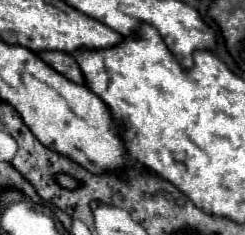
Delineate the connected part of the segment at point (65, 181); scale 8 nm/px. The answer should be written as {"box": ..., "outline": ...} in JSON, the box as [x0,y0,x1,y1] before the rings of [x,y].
{"box":[56,173,82,191],"outline":[[[58,173],[58,175],[56,175],[56,183],[58,183],[62,189],[68,189],[68,191],[74,191],[74,189],[82,187],[80,181],[76,181],[74,177],[70,177],[70,175],[66,175],[66,173]]]}

